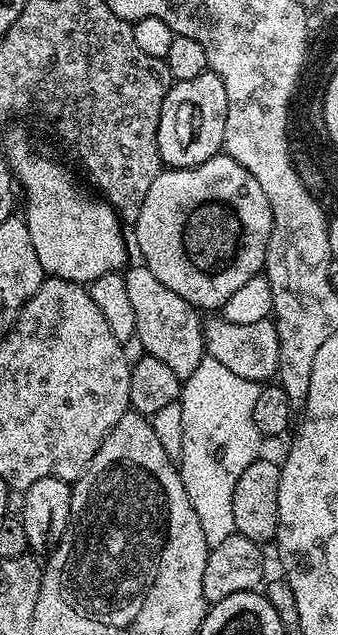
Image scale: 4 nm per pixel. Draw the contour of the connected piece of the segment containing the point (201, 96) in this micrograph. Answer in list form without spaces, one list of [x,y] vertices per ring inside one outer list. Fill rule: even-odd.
[[[202,72],[199,77],[187,81],[171,83],[168,94],[164,98],[164,106],[160,110],[160,126],[158,127],[158,153],[167,169],[195,168],[197,164],[208,162],[223,151],[224,122],[228,114],[228,94],[224,94],[224,82],[215,72]]]

